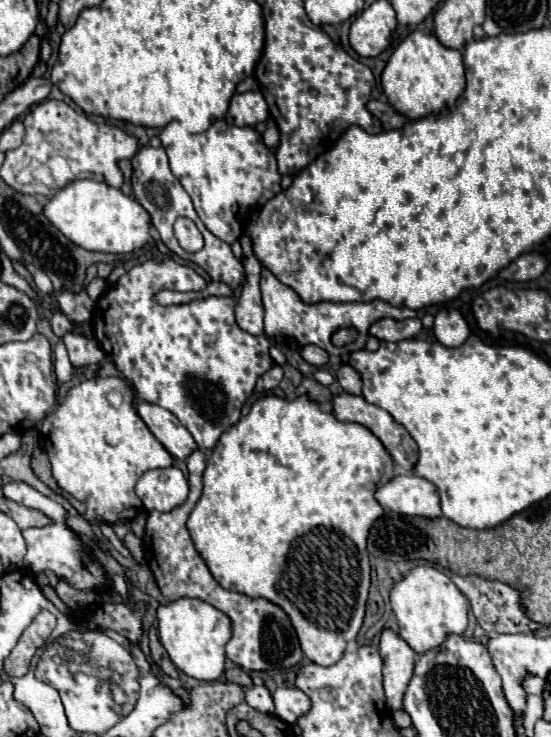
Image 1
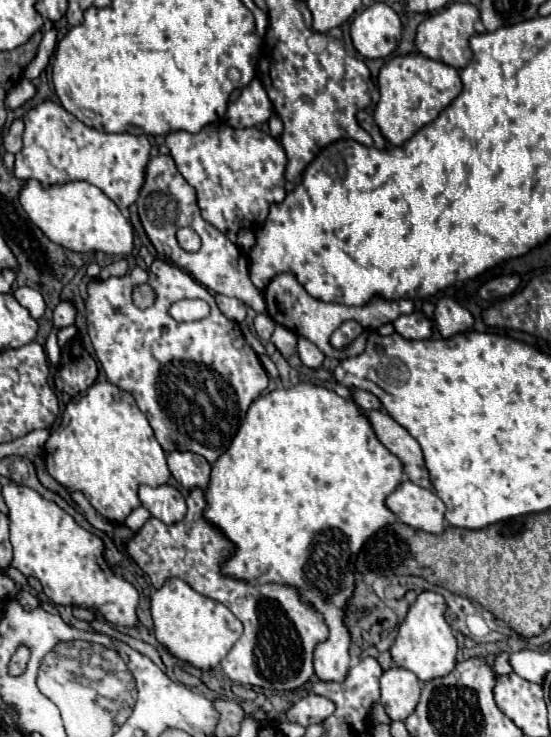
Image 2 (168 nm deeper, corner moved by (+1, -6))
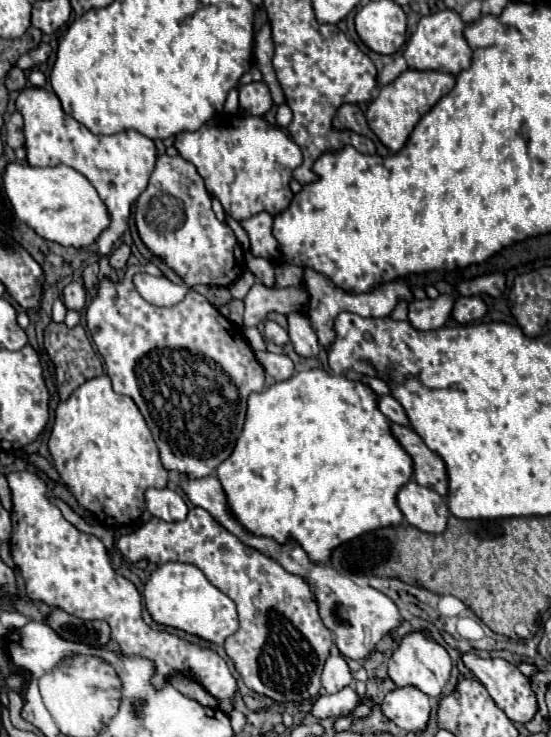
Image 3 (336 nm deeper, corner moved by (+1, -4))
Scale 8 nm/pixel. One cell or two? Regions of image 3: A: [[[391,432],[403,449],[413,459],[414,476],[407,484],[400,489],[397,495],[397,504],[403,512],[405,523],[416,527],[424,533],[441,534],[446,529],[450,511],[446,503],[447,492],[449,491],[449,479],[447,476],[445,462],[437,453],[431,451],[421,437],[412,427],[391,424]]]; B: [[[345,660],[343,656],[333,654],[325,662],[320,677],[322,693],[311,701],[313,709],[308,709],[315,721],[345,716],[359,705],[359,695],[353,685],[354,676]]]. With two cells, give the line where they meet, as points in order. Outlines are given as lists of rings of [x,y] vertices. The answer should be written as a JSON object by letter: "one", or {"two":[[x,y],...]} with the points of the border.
{"A":{"two":[[412,479],[423,486],[432,488],[445,498]]},"B":{"two":[[352,685],[344,686],[331,694],[322,692]]}}

